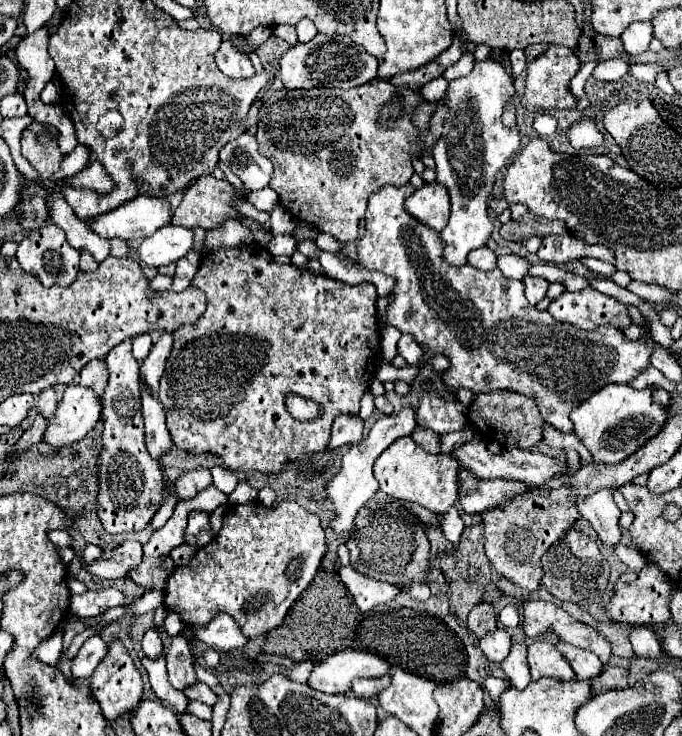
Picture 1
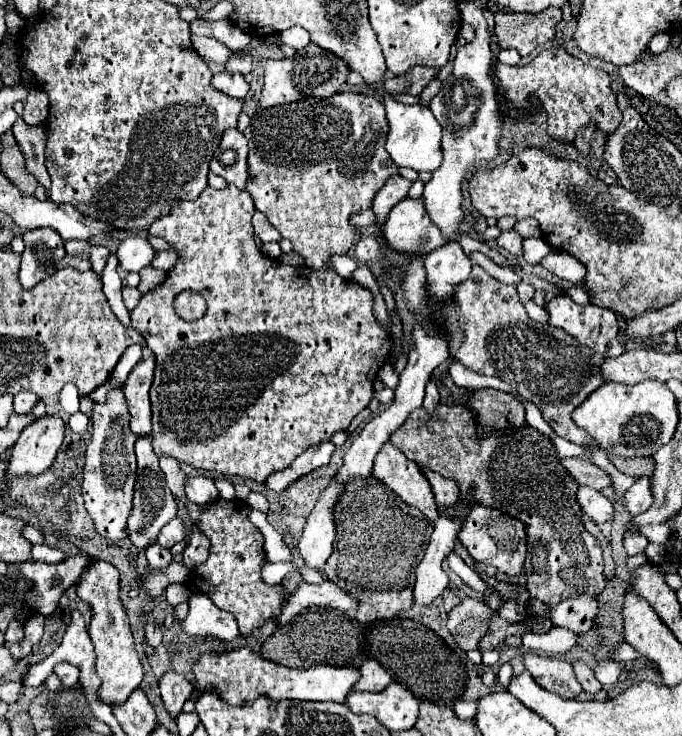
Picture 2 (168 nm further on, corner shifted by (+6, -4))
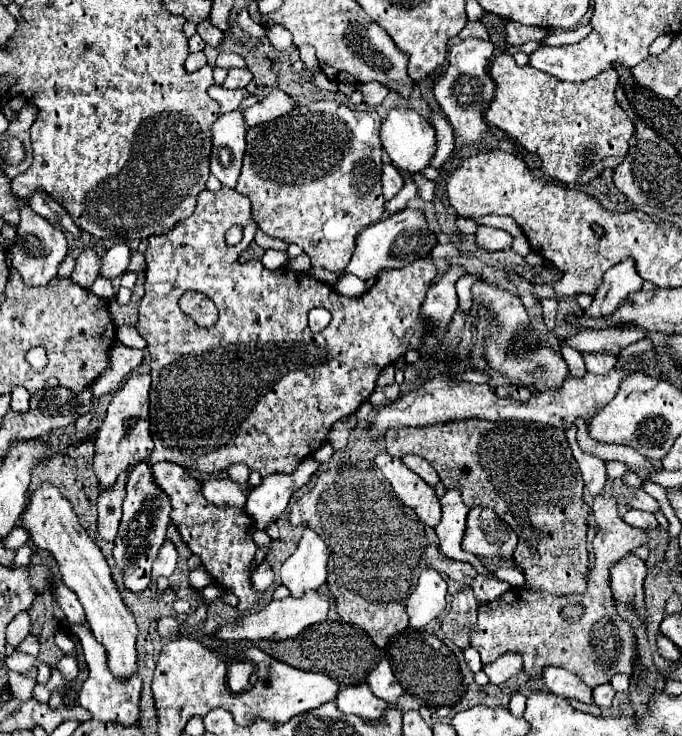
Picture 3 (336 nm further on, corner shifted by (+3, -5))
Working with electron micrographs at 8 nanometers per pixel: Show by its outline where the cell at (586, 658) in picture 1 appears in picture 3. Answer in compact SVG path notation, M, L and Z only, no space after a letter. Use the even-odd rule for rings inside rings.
M601 684L601 686L593 688L593 700L599 708L611 708L613 696L615 696L615 690L611 684Z

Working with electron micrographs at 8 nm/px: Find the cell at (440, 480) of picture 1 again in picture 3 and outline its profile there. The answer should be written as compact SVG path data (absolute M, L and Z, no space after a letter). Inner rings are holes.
M387 452L377 454L375 464L383 472L383 476L391 482L397 498L407 508L413 508L413 512L419 516L423 524L435 528L441 522L439 498L423 478L419 478L399 458L389 456Z

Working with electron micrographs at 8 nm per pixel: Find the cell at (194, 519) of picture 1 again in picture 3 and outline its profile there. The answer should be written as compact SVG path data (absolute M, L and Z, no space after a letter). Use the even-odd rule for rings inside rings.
M167 540L167 542L163 544L163 548L159 550L159 556L157 556L155 564L153 564L153 574L151 574L153 582L157 582L159 576L169 578L169 576L173 574L173 570L175 570L175 564L177 564L177 550L175 550L175 546Z

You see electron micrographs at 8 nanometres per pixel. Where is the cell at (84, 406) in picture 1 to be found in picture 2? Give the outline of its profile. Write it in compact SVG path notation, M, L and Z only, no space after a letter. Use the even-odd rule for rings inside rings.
M46 415L30 423L14 443L6 477L44 473L52 465L64 435L66 423L58 415Z

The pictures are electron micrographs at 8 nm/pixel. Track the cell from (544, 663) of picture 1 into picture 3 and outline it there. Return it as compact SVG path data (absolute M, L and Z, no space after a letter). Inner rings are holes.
M545 668L543 670L543 682L549 688L551 694L563 696L563 698L575 698L585 704L593 704L593 690L575 674L565 672L563 668Z

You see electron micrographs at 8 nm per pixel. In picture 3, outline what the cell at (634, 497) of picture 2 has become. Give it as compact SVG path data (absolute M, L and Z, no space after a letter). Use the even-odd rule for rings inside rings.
M629 510L623 518L629 526L635 526L635 528L641 528L641 530L655 530L659 524L657 524L657 518L649 512L643 512L643 510Z

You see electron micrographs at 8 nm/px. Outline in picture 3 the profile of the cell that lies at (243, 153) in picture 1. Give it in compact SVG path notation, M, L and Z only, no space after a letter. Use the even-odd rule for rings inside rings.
M241 110L217 118L211 128L211 174L229 188L235 188L245 154L245 120Z

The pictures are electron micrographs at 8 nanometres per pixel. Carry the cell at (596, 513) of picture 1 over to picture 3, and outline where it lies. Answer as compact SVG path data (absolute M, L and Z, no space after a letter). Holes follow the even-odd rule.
M573 424L567 432L567 440L569 440L569 446L571 446L571 452L573 452L573 458L577 460L579 468L581 468L581 474L583 474L583 480L585 480L585 488L597 496L603 492L603 486L607 482L607 472L605 472L605 460L599 460L597 456L589 454L589 452L583 452L575 440L575 434L577 434L577 426Z

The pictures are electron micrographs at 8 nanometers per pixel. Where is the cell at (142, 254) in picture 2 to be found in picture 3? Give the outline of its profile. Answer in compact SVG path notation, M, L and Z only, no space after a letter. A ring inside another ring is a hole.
M115 244L111 246L105 256L101 258L101 268L99 268L99 276L113 280L115 276L121 276L127 270L129 264L129 254L131 250L125 244Z

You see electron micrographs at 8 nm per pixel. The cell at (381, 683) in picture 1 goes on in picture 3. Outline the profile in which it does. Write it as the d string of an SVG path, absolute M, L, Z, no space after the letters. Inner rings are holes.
M381 660L373 672L367 676L367 684L375 696L381 700L387 700L389 704L395 704L397 698L403 694L403 688L399 680L393 676L393 670L387 660Z

